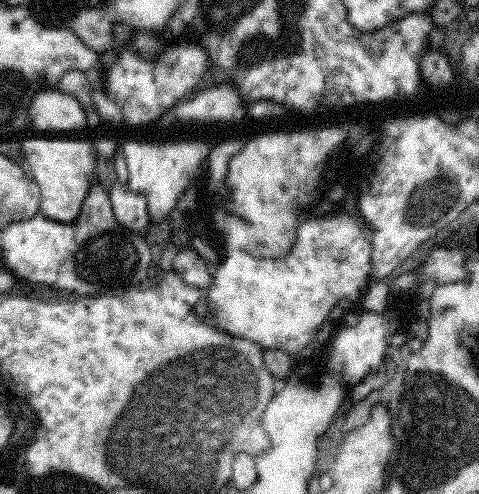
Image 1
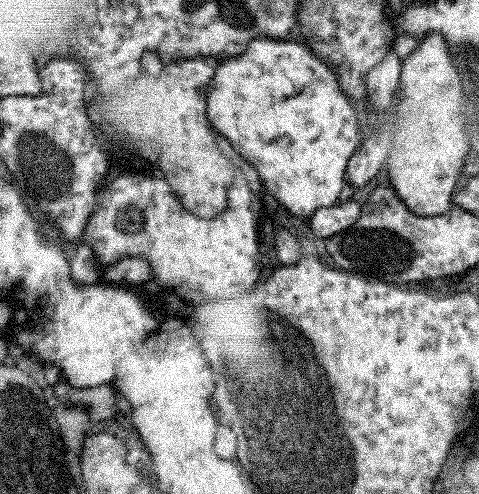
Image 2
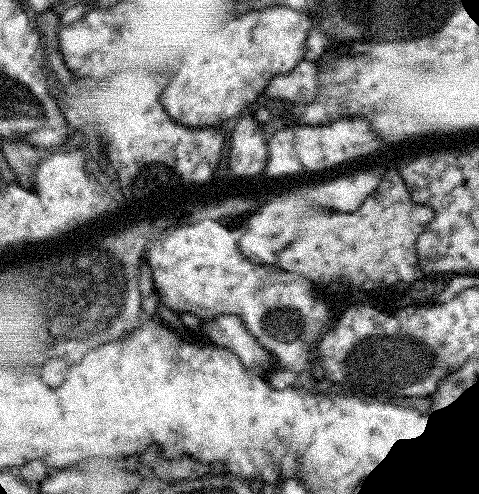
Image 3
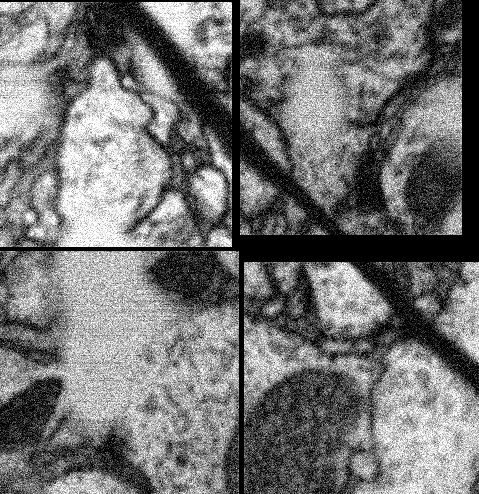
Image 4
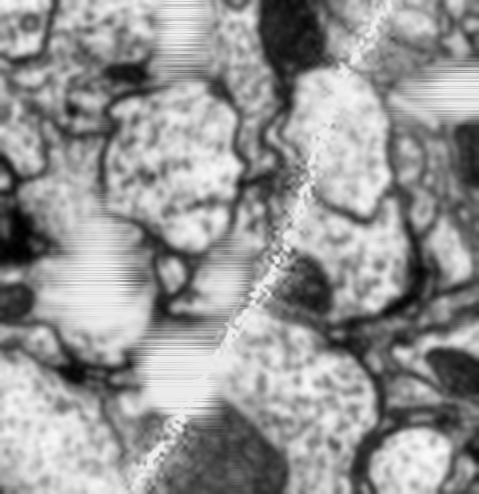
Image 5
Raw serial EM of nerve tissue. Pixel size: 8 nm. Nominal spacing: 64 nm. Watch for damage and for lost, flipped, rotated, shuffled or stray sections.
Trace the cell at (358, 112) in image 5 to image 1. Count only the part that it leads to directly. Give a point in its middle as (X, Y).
(61, 157)

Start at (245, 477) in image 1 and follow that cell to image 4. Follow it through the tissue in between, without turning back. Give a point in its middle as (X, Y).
(364, 466)

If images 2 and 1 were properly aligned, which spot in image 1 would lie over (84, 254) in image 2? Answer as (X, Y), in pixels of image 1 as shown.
(374, 278)

